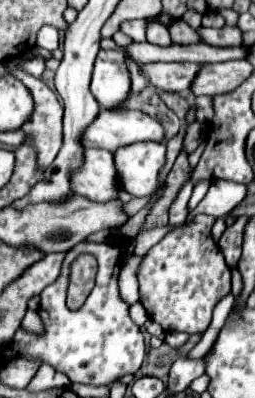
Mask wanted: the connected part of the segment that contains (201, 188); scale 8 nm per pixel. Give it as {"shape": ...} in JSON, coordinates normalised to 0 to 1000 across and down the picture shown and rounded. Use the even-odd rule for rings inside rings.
{"shape":[[[780,455],[780,460],[765,465],[757,490],[749,490],[749,500],[741,500],[741,530],[757,530],[757,525],[780,515],[780,505],[804,495],[820,465],[827,465],[827,455]]]}

